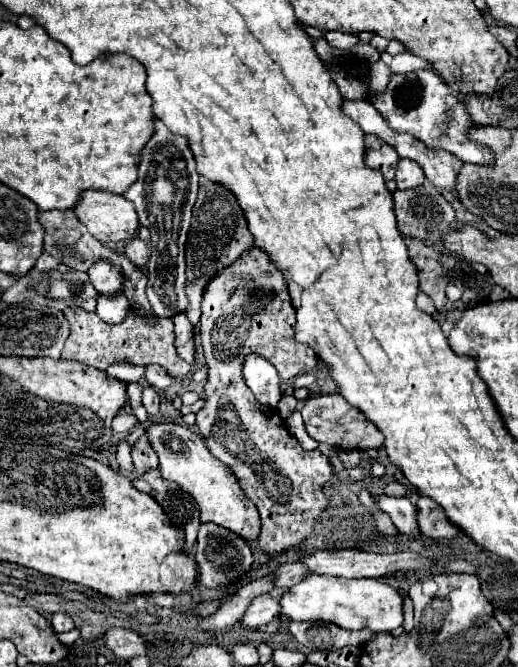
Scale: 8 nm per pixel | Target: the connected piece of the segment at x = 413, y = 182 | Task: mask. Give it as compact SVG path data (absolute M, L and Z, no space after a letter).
M401 158L399 160L399 168L397 168L397 188L399 190L409 190L409 188L417 188L425 182L425 174L423 170L417 166L417 162Z

